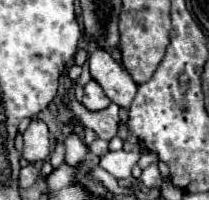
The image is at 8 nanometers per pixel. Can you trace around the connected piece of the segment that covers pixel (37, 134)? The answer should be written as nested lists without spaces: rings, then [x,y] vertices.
[[[34,118],[24,132],[22,156],[30,164],[42,164],[50,156],[50,132],[48,126],[38,118]]]

